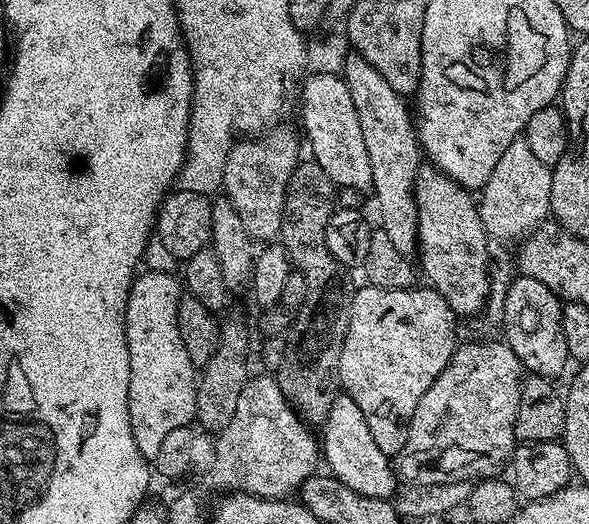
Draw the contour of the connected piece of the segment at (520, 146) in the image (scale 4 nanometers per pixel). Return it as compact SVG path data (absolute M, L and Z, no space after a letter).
M525 139L508 143L508 151L500 155L500 163L496 163L492 175L488 175L488 183L482 186L477 198L478 214L486 232L486 250L490 252L491 262L495 266L506 265L509 261L511 264L515 260L518 246L551 216L551 195L551 166L536 159L532 147L528 147Z

